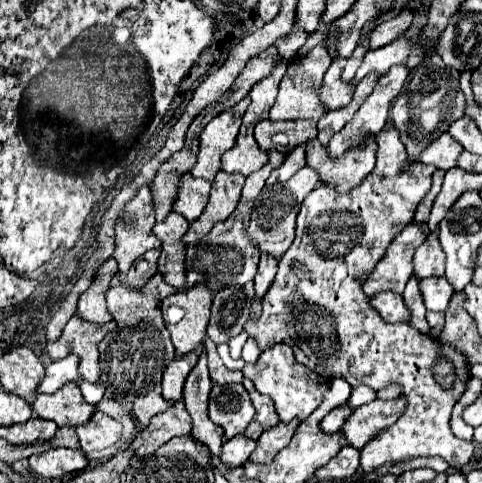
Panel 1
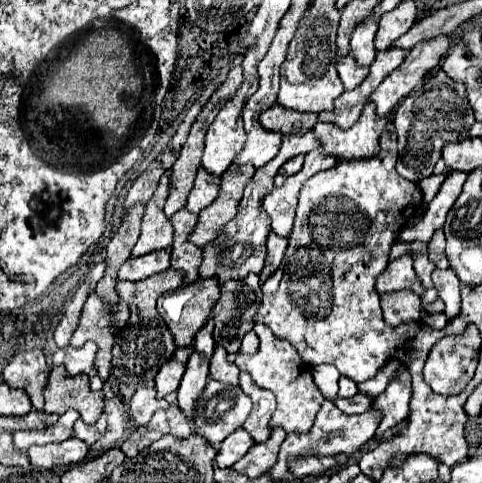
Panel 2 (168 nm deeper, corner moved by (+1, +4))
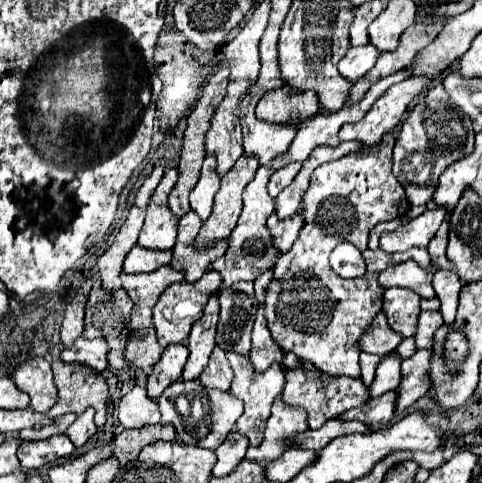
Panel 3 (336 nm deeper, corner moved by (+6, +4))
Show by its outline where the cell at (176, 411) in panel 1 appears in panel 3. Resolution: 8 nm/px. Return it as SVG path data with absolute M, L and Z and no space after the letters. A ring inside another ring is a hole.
M158 423L158 425L140 427L140 429L126 429L114 439L114 449L116 449L114 455L124 461L134 461L134 459L138 459L144 445L158 441L158 439L174 441L176 439L174 425Z

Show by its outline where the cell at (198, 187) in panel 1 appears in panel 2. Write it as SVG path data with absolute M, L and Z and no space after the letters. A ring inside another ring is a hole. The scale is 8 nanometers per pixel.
M199 167L195 185L189 193L189 201L187 201L185 209L189 209L191 213L199 213L205 207L209 207L209 203L213 203L219 195L219 183L221 183L221 179L217 175L211 175L203 167Z

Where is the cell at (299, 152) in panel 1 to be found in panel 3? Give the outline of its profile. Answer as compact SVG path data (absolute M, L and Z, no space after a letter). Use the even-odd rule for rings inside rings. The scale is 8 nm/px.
M292 161L292 163L284 165L282 169L278 169L278 171L272 175L270 183L268 183L268 193L270 193L272 197L276 197L284 187L288 187L288 185L292 183L292 179L298 175L300 167L302 167L300 161Z

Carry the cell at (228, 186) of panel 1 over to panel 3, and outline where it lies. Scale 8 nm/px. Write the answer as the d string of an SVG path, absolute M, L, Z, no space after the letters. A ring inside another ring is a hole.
M242 155L236 161L234 169L230 169L222 177L222 187L214 197L212 215L204 221L196 237L194 245L198 249L206 249L230 235L242 211L242 191L254 179L256 169L258 169L258 159Z

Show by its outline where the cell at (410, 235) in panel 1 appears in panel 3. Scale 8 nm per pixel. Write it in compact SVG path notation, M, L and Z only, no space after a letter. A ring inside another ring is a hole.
M408 259L400 265L388 267L378 275L378 283L382 287L406 287L416 291L420 297L434 297L434 289L432 289L432 273L436 271L436 267L430 269L422 269L416 265L414 259Z

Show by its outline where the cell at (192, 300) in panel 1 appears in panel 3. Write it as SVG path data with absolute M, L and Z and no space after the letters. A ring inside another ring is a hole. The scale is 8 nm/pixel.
M206 271L198 281L188 283L188 281L180 281L170 285L164 295L158 299L158 303L154 305L154 327L156 327L156 335L158 335L158 343L162 347L168 347L172 343L182 343L194 321L198 321L198 317L202 315L208 299L212 295L216 295L222 287L222 277L218 271Z

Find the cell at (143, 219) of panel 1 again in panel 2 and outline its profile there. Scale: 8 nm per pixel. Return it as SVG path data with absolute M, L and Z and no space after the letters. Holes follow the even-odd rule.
M163 175L159 189L155 191L155 195L147 203L147 209L145 209L145 215L141 221L141 237L131 253L133 257L171 247L173 227L171 227L171 221L163 213L163 205L165 205L167 195L169 195L169 175Z

